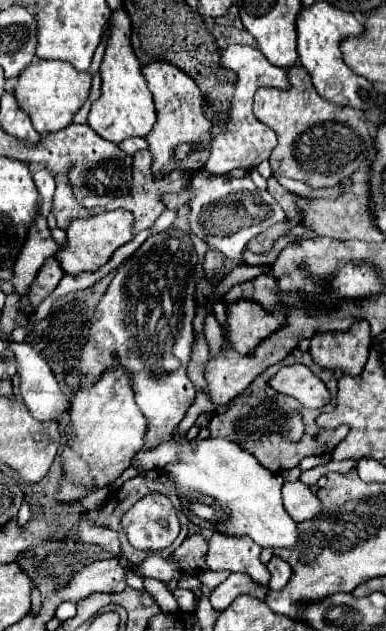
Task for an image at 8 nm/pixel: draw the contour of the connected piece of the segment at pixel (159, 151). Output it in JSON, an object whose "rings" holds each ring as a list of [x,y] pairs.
{"rings":[[[156,61],[142,67],[142,75],[148,83],[148,89],[154,97],[156,107],[156,125],[144,137],[148,143],[148,151],[152,155],[152,173],[154,177],[164,177],[170,171],[200,171],[210,155],[210,121],[202,111],[202,91],[198,85],[178,67]]]}

